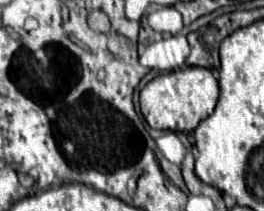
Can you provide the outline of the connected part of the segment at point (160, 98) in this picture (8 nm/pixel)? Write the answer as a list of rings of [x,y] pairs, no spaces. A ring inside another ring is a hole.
[[[183,67],[179,71],[171,71],[165,75],[157,75],[151,79],[139,95],[141,113],[151,129],[157,131],[175,131],[175,133],[191,133],[197,125],[209,117],[217,105],[219,85],[213,73],[205,67]]]

